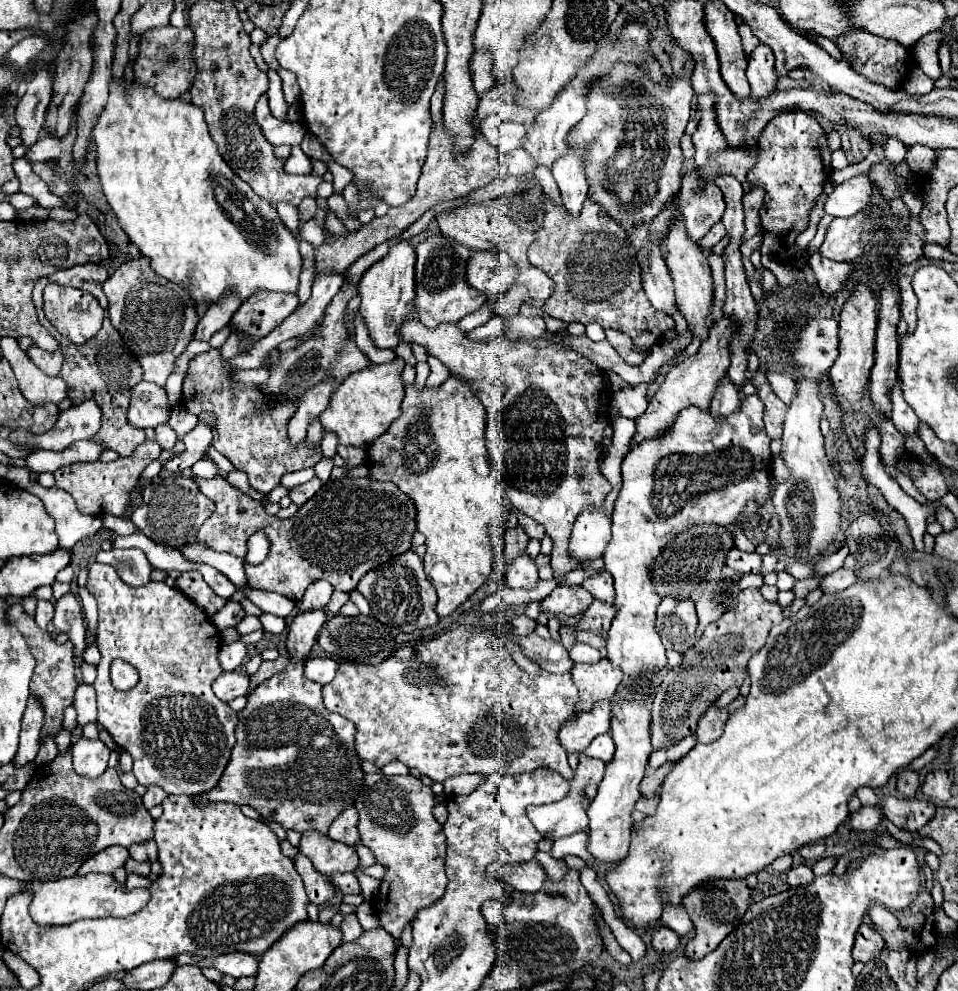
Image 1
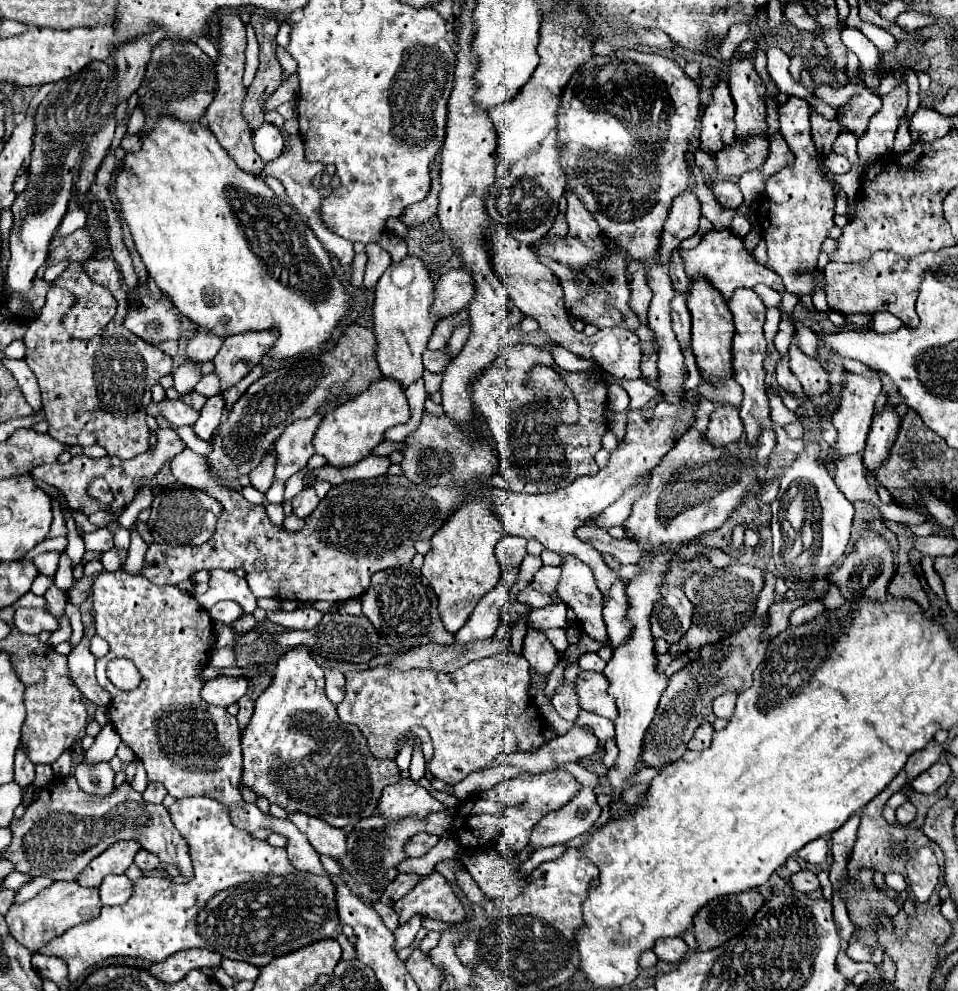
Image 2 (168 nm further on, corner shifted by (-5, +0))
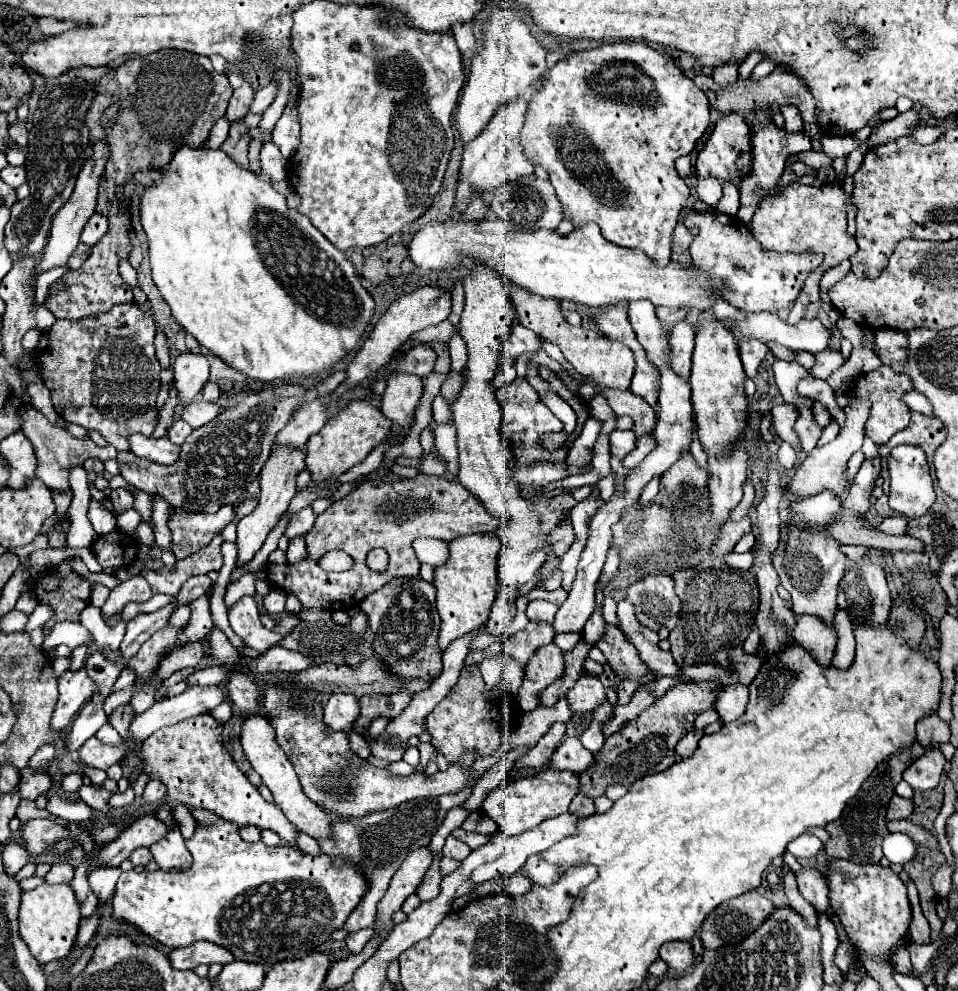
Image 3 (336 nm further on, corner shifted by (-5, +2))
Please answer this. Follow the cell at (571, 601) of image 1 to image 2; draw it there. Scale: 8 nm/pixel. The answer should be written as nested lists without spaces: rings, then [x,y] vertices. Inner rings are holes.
[[[554,600],[548,608],[532,610],[526,620],[528,628],[534,630],[548,630],[548,628],[564,628],[566,626],[566,606],[560,600]]]

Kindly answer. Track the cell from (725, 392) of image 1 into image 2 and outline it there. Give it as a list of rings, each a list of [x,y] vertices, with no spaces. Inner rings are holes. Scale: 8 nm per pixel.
[[[722,404],[716,408],[710,416],[710,424],[706,430],[708,442],[712,446],[726,446],[730,442],[738,442],[744,434],[742,420],[738,416],[738,410],[730,404]]]

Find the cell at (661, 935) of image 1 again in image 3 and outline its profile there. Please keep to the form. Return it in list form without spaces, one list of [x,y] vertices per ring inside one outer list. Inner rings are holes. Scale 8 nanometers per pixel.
[[[666,942],[660,948],[660,958],[674,970],[684,972],[694,962],[694,952],[690,942]]]

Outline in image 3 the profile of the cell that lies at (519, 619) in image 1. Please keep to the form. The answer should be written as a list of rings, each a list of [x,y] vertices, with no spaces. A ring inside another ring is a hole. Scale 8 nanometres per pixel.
[[[554,642],[536,650],[536,654],[532,654],[532,658],[528,660],[528,666],[524,670],[522,688],[518,692],[520,708],[524,712],[532,712],[538,706],[540,690],[544,690],[548,684],[552,684],[562,672],[564,672],[562,650]]]

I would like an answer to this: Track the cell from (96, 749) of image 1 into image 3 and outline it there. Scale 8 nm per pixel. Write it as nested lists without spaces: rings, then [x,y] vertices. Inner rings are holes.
[[[82,784],[80,790],[78,790],[78,796],[88,804],[92,806],[94,810],[102,810],[102,812],[108,812],[108,806],[106,806],[106,800],[110,798],[110,792],[106,788],[96,788],[96,786],[86,786]]]

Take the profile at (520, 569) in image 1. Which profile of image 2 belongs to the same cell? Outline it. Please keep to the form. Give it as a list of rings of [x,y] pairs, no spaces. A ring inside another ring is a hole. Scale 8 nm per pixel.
[[[528,586],[526,590],[522,590],[518,594],[518,602],[528,606],[530,610],[536,610],[536,608],[546,608],[552,604],[552,598],[548,594],[542,594],[542,592],[536,592],[532,590],[532,586]]]

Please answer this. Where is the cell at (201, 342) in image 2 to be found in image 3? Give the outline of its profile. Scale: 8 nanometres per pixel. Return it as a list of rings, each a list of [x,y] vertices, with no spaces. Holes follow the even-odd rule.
[[[182,352],[174,360],[174,386],[178,390],[178,404],[176,412],[180,412],[188,402],[194,400],[194,396],[202,390],[202,386],[208,380],[210,372],[210,360],[208,354],[194,354],[194,352]]]

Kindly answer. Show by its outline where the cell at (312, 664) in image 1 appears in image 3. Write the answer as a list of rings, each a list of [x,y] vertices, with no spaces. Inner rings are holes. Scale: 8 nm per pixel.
[[[332,694],[324,706],[324,722],[332,730],[350,730],[360,708],[352,694]]]

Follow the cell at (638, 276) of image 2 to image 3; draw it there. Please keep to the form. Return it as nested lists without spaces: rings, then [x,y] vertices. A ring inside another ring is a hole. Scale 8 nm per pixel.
[[[648,300],[628,302],[628,318],[638,336],[638,342],[648,354],[648,360],[658,368],[664,366],[668,342],[666,338],[662,338],[664,332],[656,318],[656,306],[652,306],[652,302]]]

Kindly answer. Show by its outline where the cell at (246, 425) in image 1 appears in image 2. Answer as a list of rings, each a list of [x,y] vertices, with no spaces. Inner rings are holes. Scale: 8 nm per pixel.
[[[272,452],[250,472],[250,482],[258,492],[266,492],[272,486]]]

